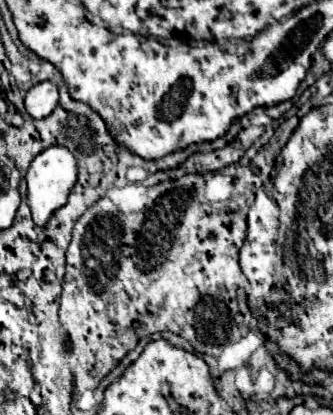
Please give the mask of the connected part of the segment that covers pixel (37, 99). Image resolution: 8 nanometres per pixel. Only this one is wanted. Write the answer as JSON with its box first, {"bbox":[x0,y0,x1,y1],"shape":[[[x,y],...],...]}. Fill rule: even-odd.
{"bbox":[24,81,58,119],"shape":[[[42,81],[42,83],[36,83],[26,99],[24,99],[24,105],[26,105],[26,111],[34,117],[34,119],[44,119],[48,117],[54,107],[58,103],[58,87],[56,83],[50,83],[50,81]]]}

